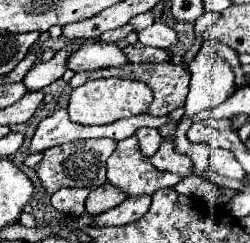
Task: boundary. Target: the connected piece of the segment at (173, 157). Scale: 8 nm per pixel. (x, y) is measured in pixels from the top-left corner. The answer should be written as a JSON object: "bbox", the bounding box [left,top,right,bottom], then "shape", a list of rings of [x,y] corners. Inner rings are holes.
{"bbox":[150,138,192,176],"shape":[[[164,138],[160,150],[150,158],[150,162],[154,164],[154,168],[162,170],[162,172],[176,172],[180,176],[190,176],[190,168],[192,168],[192,160],[184,154],[178,154],[172,146],[174,138]]]}

